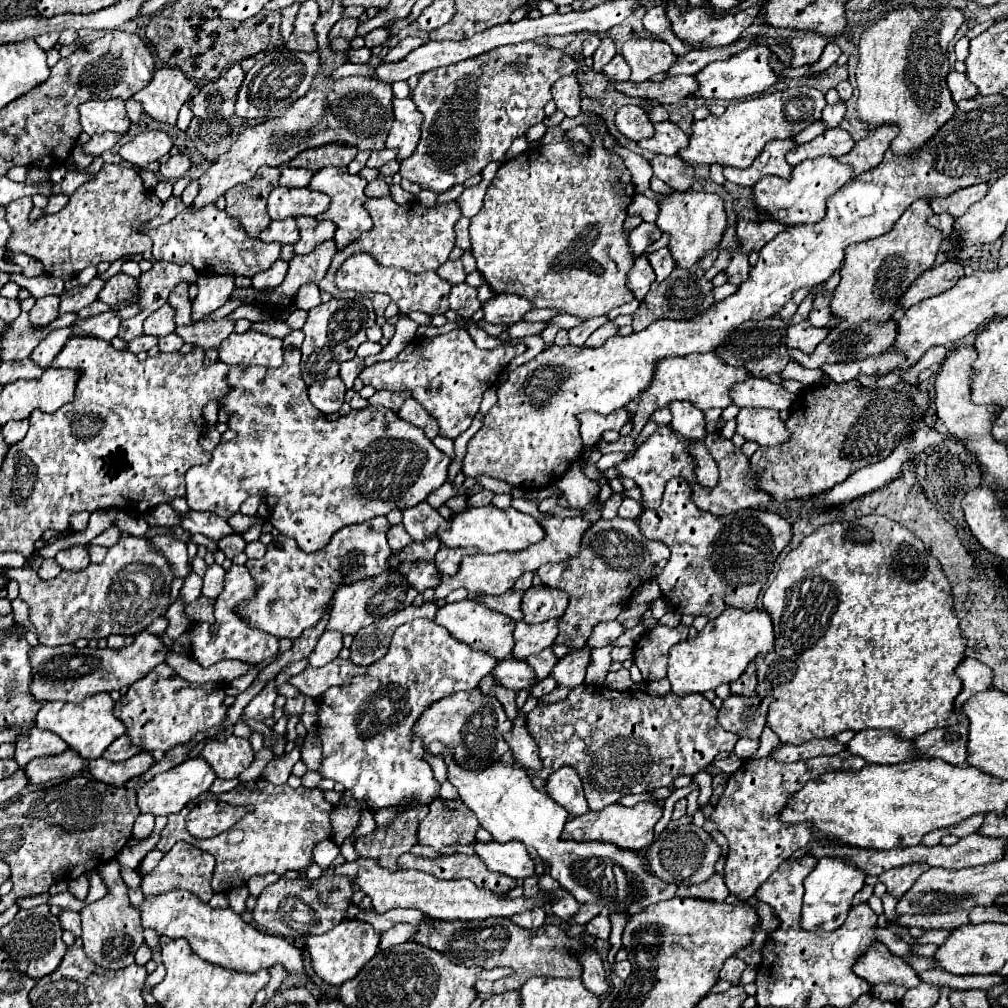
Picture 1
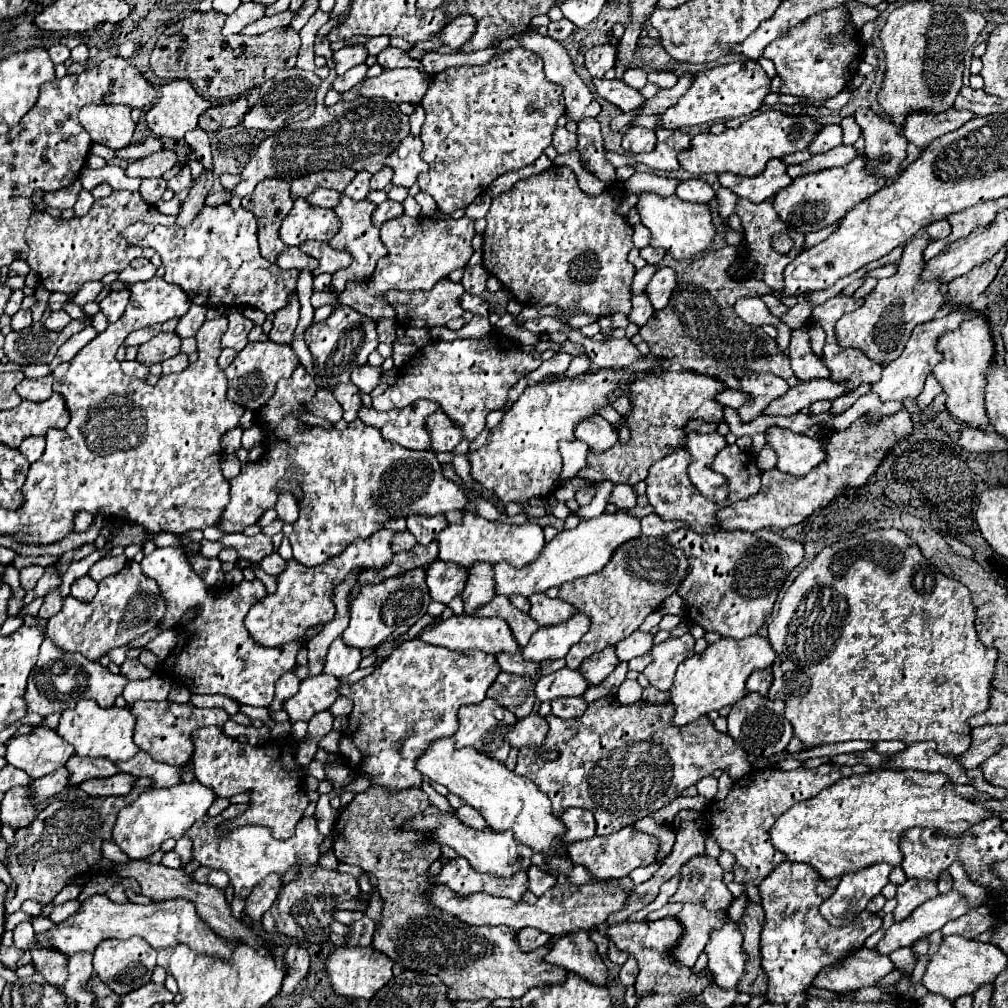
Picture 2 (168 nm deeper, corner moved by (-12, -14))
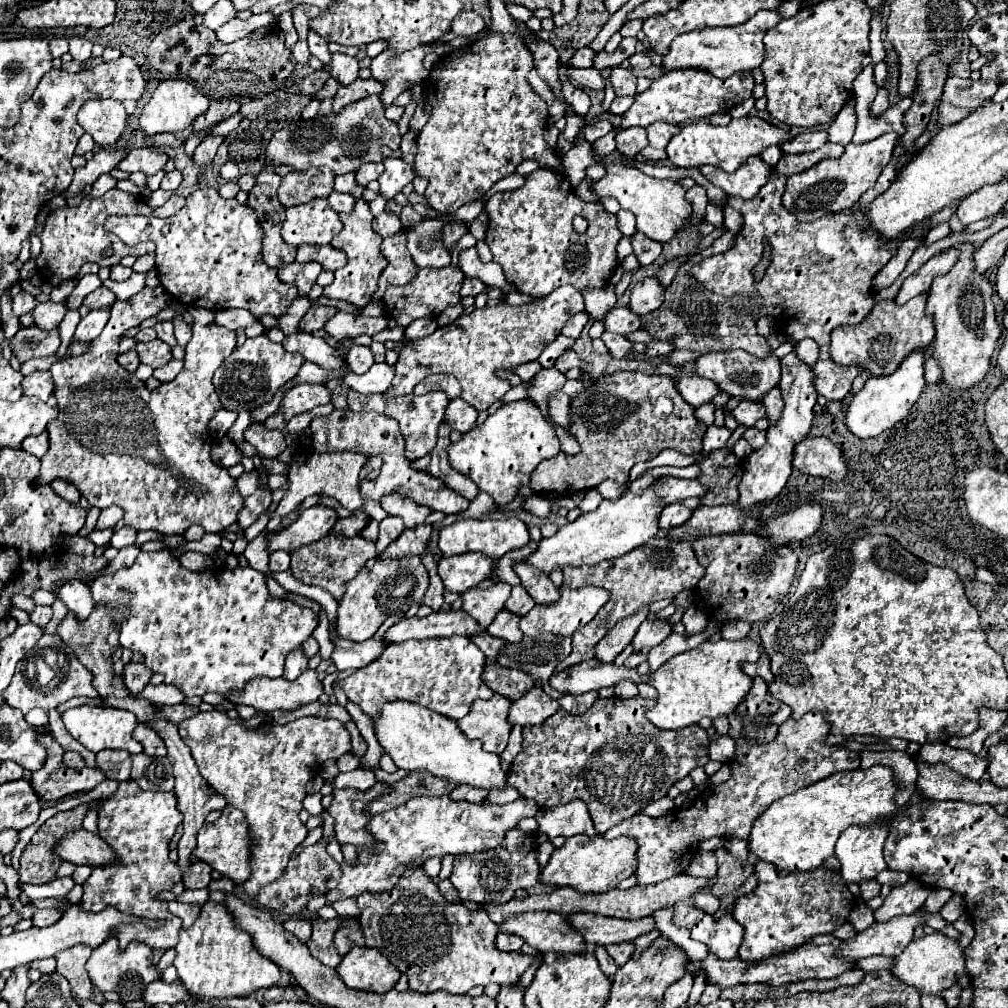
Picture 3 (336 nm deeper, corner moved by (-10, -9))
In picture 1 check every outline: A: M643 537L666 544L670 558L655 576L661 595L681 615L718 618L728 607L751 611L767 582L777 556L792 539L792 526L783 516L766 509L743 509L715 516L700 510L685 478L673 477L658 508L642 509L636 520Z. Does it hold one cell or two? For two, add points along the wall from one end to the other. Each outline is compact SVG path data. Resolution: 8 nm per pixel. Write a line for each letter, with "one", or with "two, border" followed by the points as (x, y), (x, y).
A: one

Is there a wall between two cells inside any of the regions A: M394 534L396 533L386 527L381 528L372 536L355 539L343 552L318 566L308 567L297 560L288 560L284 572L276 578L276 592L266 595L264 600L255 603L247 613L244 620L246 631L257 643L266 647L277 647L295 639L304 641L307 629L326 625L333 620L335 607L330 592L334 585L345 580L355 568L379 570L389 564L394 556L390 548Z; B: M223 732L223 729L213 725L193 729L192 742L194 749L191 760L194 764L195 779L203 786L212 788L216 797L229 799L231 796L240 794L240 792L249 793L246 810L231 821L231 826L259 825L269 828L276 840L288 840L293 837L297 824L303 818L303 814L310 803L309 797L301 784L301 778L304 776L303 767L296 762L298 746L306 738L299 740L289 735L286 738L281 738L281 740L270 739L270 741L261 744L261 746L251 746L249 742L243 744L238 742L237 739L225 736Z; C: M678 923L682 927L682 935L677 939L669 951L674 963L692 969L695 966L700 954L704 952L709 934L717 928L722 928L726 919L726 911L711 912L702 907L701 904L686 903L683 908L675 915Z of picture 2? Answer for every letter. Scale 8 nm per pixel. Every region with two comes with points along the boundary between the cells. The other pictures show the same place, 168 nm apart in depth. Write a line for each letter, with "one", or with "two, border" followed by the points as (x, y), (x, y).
A: one
B: one
C: one

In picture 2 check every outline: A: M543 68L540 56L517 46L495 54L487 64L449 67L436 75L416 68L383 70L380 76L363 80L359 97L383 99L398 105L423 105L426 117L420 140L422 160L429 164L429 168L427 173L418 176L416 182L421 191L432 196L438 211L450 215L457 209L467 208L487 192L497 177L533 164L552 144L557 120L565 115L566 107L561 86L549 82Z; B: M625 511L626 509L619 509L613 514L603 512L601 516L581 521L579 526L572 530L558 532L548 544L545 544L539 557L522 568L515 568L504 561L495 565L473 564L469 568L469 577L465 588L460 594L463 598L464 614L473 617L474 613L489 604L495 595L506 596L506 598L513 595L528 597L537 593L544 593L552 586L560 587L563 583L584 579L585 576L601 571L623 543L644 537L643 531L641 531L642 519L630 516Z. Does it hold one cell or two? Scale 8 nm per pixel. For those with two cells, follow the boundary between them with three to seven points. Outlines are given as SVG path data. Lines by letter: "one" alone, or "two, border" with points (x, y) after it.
A: two, border (434, 75), (426, 89), (420, 103)
B: two, border (493, 565), (492, 570), (496, 594)

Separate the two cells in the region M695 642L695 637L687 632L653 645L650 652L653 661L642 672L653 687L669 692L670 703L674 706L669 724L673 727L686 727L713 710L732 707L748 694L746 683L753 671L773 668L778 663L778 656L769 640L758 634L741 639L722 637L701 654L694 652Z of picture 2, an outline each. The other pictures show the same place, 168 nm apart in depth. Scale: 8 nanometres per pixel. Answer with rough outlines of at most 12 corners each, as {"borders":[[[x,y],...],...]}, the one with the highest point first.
{"borders":[[[687,632],[653,645],[642,674],[668,691],[679,664],[696,654]],[[758,634],[722,637],[679,664],[668,690],[686,727],[748,694],[778,656]]]}

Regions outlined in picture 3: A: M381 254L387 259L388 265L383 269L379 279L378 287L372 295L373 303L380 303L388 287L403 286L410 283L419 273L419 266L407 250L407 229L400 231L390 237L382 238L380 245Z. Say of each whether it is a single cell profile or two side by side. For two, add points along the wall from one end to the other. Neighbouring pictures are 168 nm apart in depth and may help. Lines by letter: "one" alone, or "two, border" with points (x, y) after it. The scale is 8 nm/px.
A: one

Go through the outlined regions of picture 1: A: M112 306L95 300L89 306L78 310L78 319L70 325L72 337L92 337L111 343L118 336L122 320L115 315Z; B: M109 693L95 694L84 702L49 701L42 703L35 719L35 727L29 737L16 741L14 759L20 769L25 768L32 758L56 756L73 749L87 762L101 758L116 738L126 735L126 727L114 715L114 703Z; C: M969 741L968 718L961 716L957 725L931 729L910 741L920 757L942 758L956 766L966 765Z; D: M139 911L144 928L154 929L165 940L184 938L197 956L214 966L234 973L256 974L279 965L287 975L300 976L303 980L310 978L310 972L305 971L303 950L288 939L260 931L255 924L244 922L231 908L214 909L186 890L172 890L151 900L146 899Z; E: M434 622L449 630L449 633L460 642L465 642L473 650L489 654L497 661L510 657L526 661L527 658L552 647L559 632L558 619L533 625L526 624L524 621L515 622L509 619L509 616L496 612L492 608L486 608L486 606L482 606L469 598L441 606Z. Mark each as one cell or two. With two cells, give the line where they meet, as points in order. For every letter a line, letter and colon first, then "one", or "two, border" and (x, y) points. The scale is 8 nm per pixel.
A: two, border (111, 309), (94, 315), (78, 318)
B: two, border (35, 727), (53, 731), (69, 749)
C: one
D: one
E: two, border (516, 622), (513, 631), (514, 646), (511, 651), (512, 656)

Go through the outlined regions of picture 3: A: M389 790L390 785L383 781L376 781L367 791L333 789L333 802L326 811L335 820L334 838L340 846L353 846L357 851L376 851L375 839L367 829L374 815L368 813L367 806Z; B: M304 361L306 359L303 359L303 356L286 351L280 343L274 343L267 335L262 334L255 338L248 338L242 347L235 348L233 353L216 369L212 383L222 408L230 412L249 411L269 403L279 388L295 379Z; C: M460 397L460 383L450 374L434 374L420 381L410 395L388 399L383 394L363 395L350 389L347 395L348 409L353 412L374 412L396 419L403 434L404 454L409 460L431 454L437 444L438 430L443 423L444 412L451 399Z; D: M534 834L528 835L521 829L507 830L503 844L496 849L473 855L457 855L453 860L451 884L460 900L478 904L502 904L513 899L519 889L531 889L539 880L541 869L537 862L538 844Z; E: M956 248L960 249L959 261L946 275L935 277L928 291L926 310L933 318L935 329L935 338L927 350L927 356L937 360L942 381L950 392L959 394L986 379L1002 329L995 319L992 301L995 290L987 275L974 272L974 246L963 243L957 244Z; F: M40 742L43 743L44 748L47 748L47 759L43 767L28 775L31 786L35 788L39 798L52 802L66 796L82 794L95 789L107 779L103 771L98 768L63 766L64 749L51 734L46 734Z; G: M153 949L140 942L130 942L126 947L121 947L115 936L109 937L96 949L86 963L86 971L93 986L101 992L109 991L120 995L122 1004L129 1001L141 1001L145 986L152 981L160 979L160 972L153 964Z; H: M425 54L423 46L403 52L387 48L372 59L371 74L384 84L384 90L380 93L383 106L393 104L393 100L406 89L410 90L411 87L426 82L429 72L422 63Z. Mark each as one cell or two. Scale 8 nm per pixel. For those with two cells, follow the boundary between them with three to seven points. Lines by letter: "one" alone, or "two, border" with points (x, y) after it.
A: one
B: one
C: two, border (412, 392), (419, 395), (431, 390), (442, 390), (450, 399)
D: one
E: one
F: one
G: one
H: one

